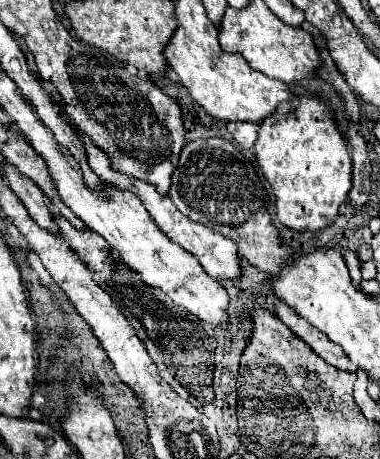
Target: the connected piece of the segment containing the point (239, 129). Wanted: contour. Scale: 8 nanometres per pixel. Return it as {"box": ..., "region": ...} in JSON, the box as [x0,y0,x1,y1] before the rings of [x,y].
{"box":[227,122,259,148],"region":[[[229,122],[227,130],[233,134],[233,138],[243,146],[243,148],[253,148],[257,140],[257,130],[259,124],[255,122]]]}

